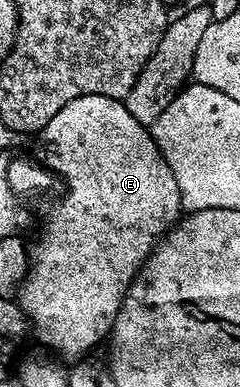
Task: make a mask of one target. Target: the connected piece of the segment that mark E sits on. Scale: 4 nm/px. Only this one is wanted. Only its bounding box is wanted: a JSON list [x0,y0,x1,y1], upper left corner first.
[20,95,183,359]

